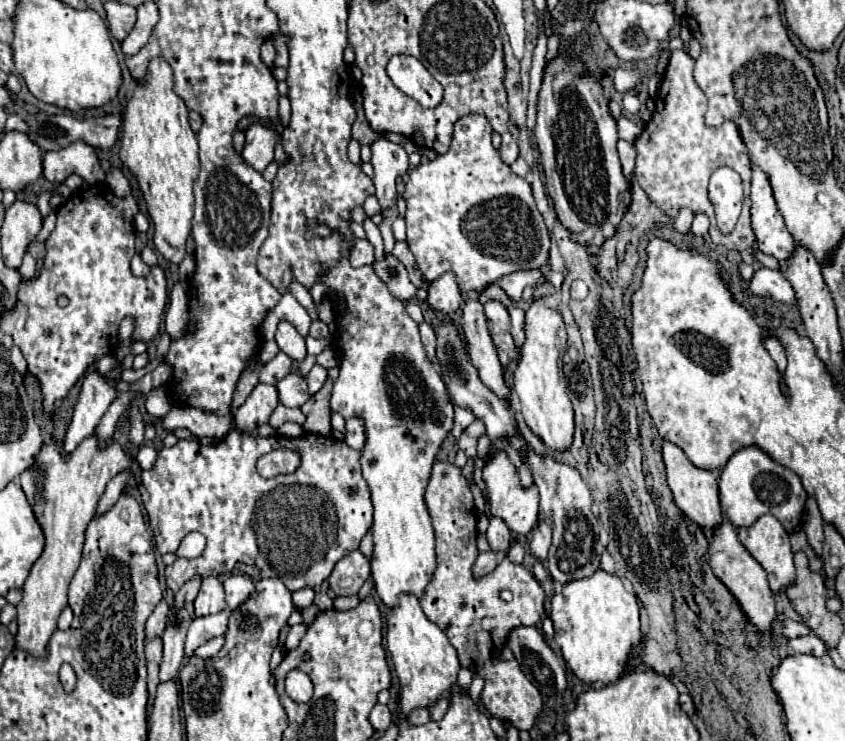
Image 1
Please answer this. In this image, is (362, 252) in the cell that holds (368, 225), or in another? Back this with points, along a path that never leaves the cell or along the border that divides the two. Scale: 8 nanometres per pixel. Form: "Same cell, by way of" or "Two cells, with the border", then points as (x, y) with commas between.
Two cells, with the border (366, 239), (373, 245), (375, 252), (375, 263)

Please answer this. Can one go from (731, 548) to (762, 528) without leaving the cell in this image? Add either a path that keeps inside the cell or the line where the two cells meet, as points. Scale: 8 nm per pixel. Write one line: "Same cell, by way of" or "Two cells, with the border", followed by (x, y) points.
Two cells, with the border (735, 527), (738, 540), (752, 555), (752, 558), (757, 560), (762, 565), (762, 568), (766, 570), (770, 588), (777, 595)

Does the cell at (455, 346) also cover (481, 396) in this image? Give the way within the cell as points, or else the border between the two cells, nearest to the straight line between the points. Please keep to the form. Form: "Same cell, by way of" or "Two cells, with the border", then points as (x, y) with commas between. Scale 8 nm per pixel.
Same cell, by way of (470, 371)

